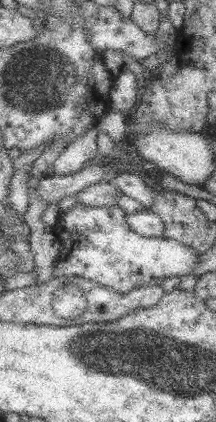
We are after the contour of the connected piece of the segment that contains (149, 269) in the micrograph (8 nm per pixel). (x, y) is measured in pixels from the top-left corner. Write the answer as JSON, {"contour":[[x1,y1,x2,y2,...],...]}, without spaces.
{"contour":[[77,204,59,215,53,231,60,242,60,252,54,262,52,278,75,279,92,287,103,285,125,294,148,287,156,278,193,275,200,258,195,249,181,241,164,236,146,237,133,231,125,210,116,205,93,207]]}

